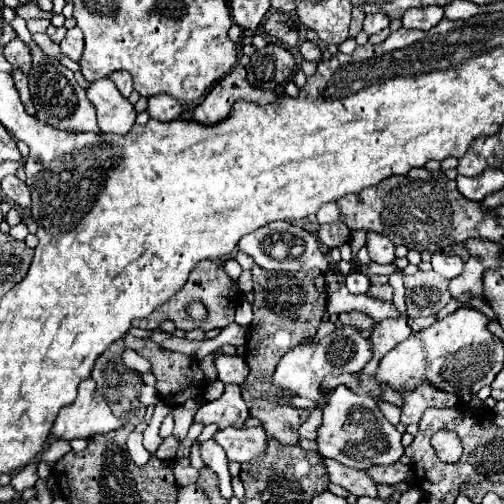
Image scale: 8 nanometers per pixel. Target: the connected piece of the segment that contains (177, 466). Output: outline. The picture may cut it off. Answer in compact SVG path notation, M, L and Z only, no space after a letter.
M178 458L173 460L173 472L178 486L195 484L199 477L197 469L191 466L188 458Z

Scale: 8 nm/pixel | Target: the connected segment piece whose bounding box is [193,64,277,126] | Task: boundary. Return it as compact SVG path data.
M235 66L223 80L219 80L213 90L205 96L205 100L195 108L193 120L203 126L215 126L231 116L231 110L237 100L253 102L259 106L277 102L277 94L271 90L257 90L247 82L245 68Z

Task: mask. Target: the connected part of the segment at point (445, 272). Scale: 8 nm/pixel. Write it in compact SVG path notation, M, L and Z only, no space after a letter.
M433 254L431 258L431 266L437 274L445 276L445 278L453 278L459 276L463 272L463 262L459 256L445 256L445 254Z

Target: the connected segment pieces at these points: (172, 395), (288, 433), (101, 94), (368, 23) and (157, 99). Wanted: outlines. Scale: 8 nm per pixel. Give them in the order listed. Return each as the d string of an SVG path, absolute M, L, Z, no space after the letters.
M131 334L125 336L125 346L131 350L137 350L143 358L151 362L153 374L157 378L159 398L171 406L181 404L191 396L197 396L197 394L183 394L187 388L193 388L197 380L199 380L199 386L205 384L199 364L189 356L165 350L149 338L139 340Z
M255 398L251 402L249 414L253 418L261 420L261 424L269 436L273 436L281 444L289 444L289 446L299 442L297 428L307 418L307 412L301 408L281 406L281 404L261 400L261 398Z
M99 78L95 82L89 82L85 92L97 110L97 124L101 132L127 134L131 130L137 112L131 106L131 102L121 96L121 92L109 78Z
M369 14L365 16L365 22L363 22L363 30L371 36L371 34L377 34L381 32L383 28L389 26L389 18L385 14Z
M157 94L153 98L149 98L149 108L147 108L149 116L161 122L169 122L179 118L181 114L181 104L177 100L173 100L171 96L165 94Z

